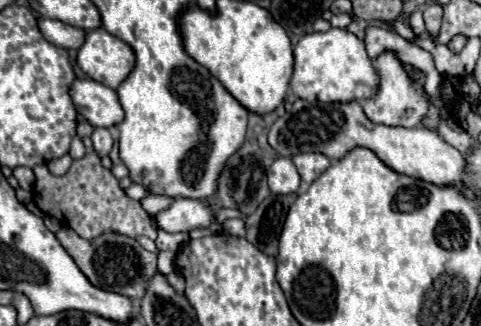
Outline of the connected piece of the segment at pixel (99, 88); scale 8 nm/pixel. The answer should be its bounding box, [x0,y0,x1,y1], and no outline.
[72,79,124,127]

